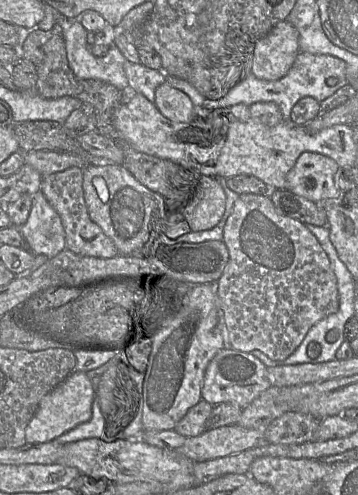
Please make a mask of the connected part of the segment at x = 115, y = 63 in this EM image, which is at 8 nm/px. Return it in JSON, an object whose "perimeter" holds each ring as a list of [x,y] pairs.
{"perimeter":[[[60,17],[59,23],[66,45],[69,66],[81,79],[96,79],[110,83],[130,93],[129,81],[124,71],[126,58],[113,42],[103,56],[95,56],[87,42],[88,30],[79,19]]]}

